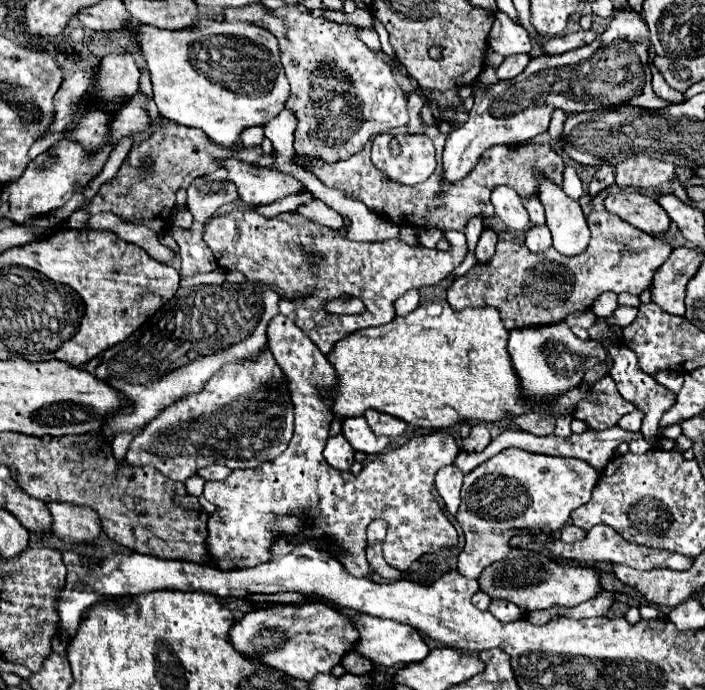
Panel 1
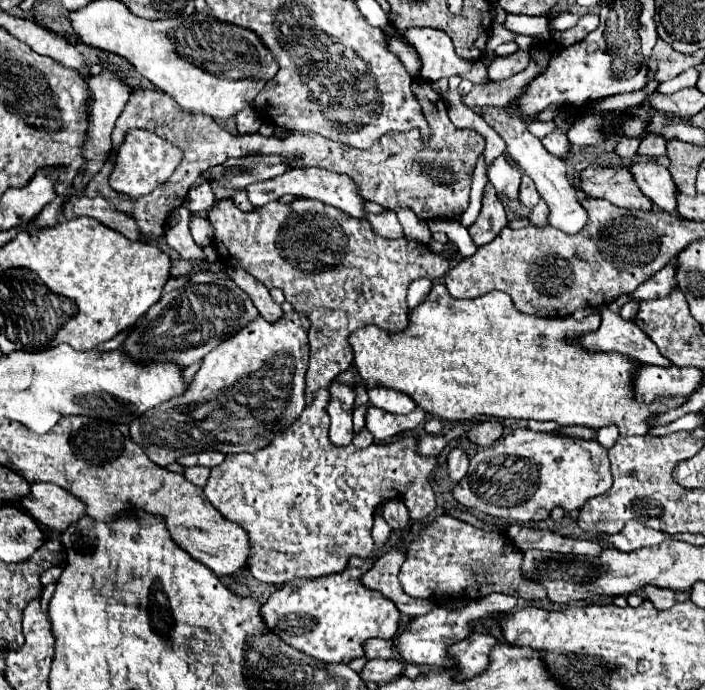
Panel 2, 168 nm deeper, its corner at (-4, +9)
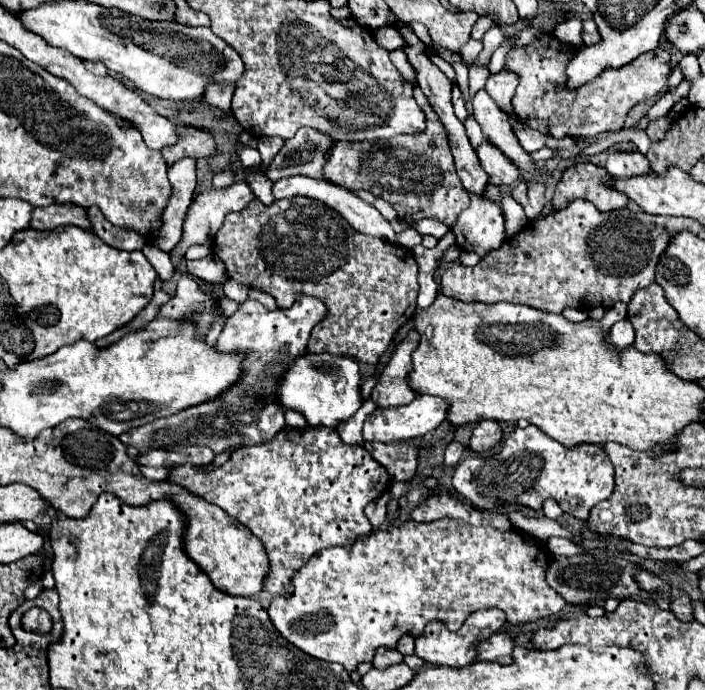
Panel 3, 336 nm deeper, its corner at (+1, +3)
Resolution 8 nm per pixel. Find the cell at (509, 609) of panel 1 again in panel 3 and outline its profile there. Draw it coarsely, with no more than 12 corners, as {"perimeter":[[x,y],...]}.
{"perimeter":[[500,609],[468,615],[458,631],[430,621],[416,655],[434,665],[474,663],[476,645],[506,623]]}

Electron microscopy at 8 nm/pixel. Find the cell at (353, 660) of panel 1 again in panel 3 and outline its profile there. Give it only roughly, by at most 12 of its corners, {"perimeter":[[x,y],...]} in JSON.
{"perimeter":[[378,647],[372,659],[376,669],[402,663],[404,655],[398,649]]}

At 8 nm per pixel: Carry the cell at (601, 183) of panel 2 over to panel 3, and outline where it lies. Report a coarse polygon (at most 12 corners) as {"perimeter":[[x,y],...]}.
{"perimeter":[[592,163],[566,169],[554,207],[586,199],[600,211],[628,205],[612,175]]}

